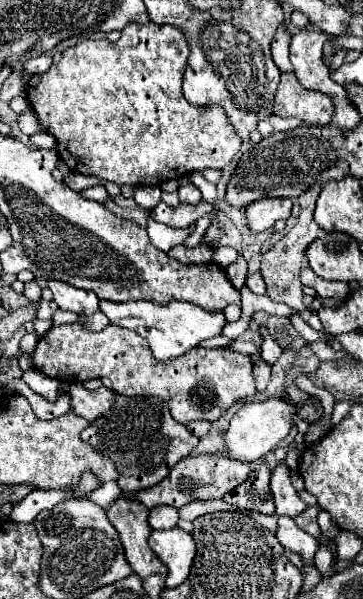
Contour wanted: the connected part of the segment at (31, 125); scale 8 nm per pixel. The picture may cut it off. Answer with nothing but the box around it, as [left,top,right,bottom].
[18,109,40,135]

